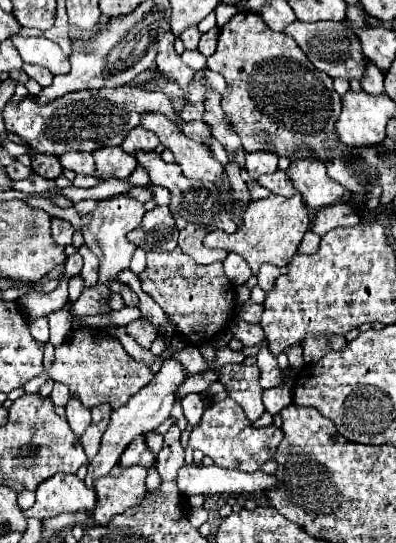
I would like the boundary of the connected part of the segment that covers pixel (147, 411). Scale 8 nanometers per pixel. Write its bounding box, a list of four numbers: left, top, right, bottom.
[85,359,185,487]

